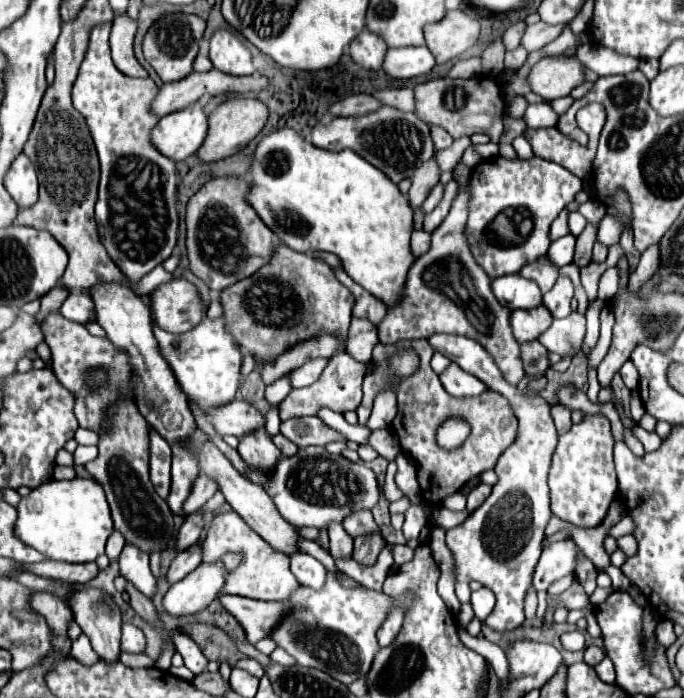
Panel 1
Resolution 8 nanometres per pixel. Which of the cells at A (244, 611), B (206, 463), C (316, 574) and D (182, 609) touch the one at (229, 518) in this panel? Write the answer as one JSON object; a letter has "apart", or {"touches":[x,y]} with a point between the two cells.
{"A":{"touches":[253,598]},"B":{"touches":[257,533]},"C":{"touches":[291,571]},"D":{"touches":[233,570]}}

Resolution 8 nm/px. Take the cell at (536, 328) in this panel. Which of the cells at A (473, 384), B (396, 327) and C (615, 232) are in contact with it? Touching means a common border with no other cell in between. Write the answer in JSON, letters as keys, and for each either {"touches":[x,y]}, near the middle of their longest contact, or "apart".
{"A":"apart","B":{"touches":[512,329]},"C":"apart"}

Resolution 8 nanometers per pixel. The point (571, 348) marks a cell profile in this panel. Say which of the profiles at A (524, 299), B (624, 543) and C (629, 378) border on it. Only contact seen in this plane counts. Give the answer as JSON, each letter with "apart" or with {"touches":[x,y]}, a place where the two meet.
{"A":"apart","B":"apart","C":"apart"}

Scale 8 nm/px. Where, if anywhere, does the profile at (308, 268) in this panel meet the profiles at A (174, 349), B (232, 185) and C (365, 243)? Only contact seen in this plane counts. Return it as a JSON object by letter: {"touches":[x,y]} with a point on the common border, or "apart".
{"A":{"touches":[232,334]},"B":{"touches":[254,273]},"C":{"touches":[291,247]}}

